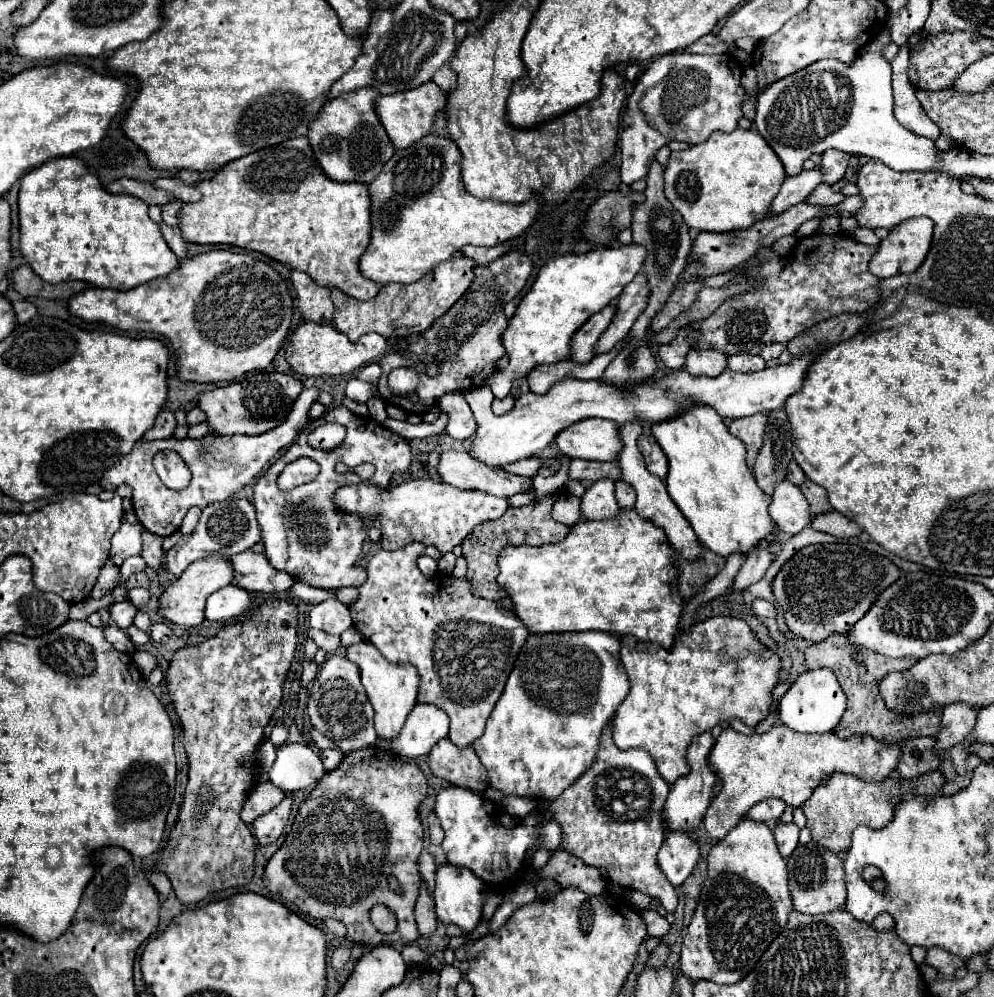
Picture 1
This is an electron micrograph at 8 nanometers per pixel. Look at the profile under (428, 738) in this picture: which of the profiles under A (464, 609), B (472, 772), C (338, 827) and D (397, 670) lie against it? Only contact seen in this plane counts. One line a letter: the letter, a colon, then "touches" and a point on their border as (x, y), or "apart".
A: touches (440, 709)
B: touches (436, 743)
C: touches (395, 753)
D: touches (402, 726)

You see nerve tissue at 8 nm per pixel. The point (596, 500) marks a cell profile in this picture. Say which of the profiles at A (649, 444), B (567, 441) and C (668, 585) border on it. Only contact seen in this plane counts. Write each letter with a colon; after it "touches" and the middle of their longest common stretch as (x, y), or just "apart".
A: apart
B: apart
C: touches (602, 519)

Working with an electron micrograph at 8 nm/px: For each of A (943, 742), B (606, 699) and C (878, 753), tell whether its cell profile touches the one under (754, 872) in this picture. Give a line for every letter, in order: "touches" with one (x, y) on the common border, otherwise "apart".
A: apart
B: apart
C: touches (730, 830)

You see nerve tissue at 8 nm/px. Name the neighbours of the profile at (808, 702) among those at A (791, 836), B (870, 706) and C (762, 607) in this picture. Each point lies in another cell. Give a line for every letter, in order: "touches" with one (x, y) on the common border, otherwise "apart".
A: apart
B: touches (840, 687)
C: apart

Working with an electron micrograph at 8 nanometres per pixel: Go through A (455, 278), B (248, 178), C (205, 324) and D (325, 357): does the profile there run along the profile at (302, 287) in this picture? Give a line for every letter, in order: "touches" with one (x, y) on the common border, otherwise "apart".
A: touches (333, 306)
B: touches (311, 278)
C: touches (294, 296)
D: touches (316, 323)

